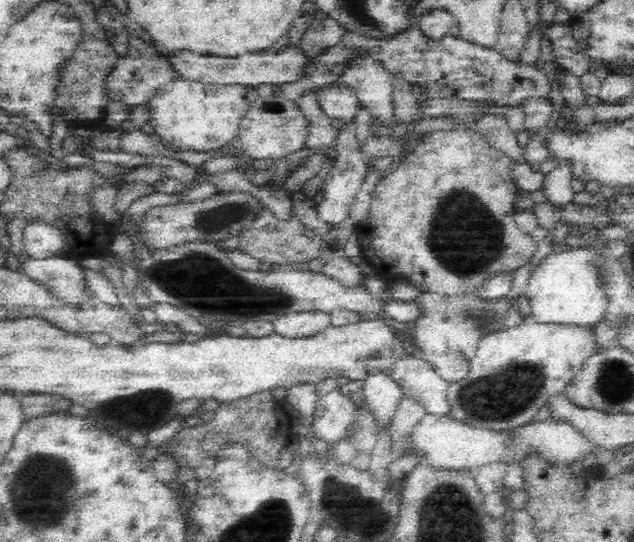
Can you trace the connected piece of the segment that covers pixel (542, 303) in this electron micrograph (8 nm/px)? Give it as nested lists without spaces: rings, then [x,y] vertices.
[[[564,250],[544,258],[531,273],[525,298],[530,306],[530,321],[538,324],[558,324],[571,328],[589,328],[603,318],[603,302],[598,300],[593,276],[586,271],[586,260],[598,254],[594,250]]]

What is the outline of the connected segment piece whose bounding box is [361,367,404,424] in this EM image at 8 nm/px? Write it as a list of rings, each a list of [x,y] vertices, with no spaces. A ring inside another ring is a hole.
[[[384,367],[368,371],[362,379],[362,392],[376,411],[378,424],[395,414],[396,407],[403,396],[402,385]]]

